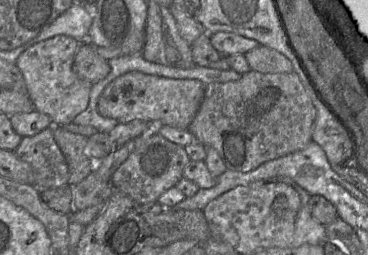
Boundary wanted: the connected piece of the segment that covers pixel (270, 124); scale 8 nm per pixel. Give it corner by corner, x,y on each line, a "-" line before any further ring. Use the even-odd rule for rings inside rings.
250,70
238,80
209,83
188,127
195,142
214,148
226,168
250,172
261,164
303,149
312,141
315,108
297,74

